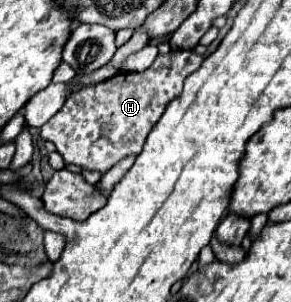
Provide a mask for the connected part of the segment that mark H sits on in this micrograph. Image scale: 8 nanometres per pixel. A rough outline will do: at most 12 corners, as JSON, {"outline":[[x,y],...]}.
{"outline":[[204,55],[70,93],[40,135],[106,173],[142,151]]}

